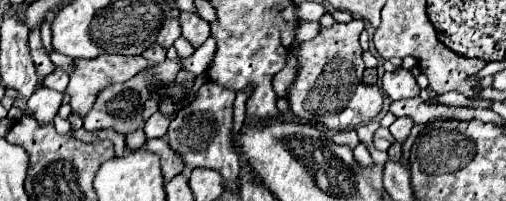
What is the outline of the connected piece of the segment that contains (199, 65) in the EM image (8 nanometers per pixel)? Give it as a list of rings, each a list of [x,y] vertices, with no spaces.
[[[209,37],[203,45],[195,49],[195,52],[189,58],[183,59],[177,56],[177,52],[175,52],[173,46],[167,50],[167,58],[181,62],[183,70],[191,72],[191,74],[195,74],[195,76],[199,76],[205,73],[207,67],[211,64],[215,50],[215,40]]]

